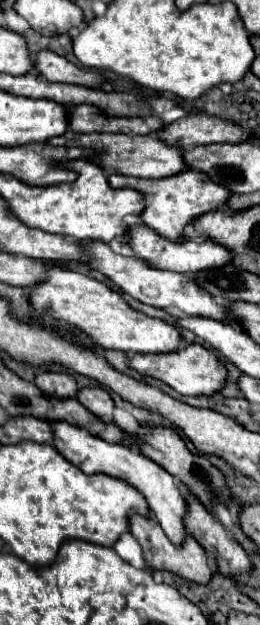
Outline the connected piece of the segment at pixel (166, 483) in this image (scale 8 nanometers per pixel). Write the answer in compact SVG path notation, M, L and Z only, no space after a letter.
M62 421L60 425L52 425L52 433L54 433L54 447L60 455L64 455L64 459L74 463L88 475L106 473L110 477L130 483L136 491L140 491L144 495L144 499L148 501L148 507L156 515L156 519L162 525L168 539L176 545L180 545L184 541L184 537L188 535L188 531L182 523L182 517L186 513L186 499L184 499L180 485L174 481L172 475L166 473L166 469L162 469L160 465L156 465L152 459L144 457L138 451L132 451L124 445L108 443L100 437L92 437L90 433L84 433L84 429L76 429L76 425L68 425L66 421Z

